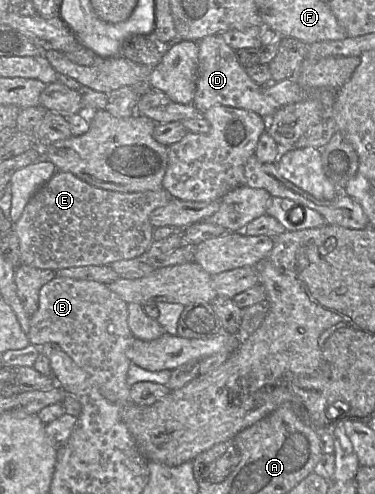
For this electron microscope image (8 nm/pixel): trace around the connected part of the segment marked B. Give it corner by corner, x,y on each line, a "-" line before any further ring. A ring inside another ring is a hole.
55,276
39,292
37,310
30,317
28,339
34,346
58,344
87,372
101,395
121,407
132,404
127,373
131,361
126,350
135,338
128,325
128,303
106,284

